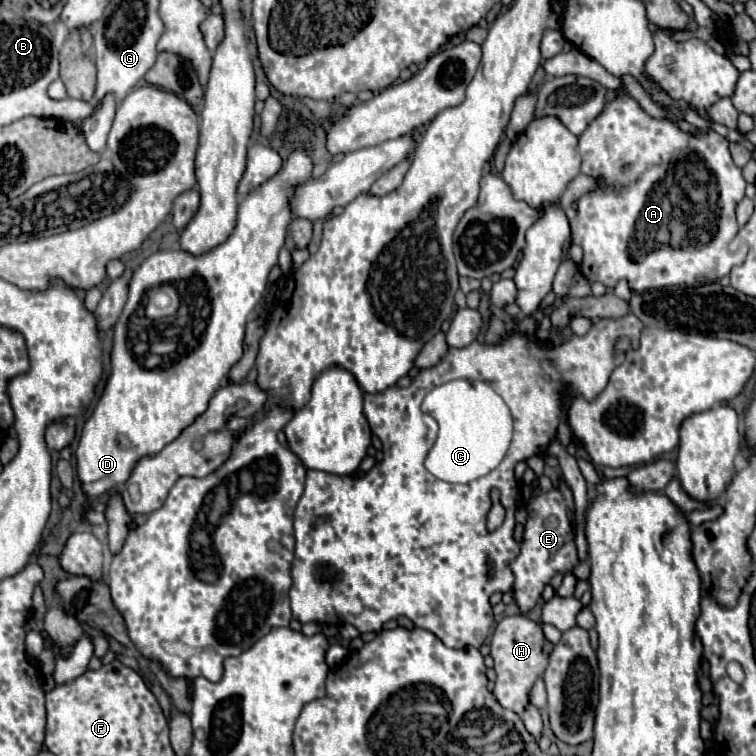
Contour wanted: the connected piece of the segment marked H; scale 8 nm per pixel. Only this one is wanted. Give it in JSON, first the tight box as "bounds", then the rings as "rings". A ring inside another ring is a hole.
{"bounds":[490,614,548,714],"rings":[[[524,614],[502,618],[492,634],[492,642],[490,642],[492,652],[490,654],[494,658],[494,670],[496,670],[494,696],[498,698],[498,702],[504,708],[514,710],[516,714],[522,714],[522,710],[528,704],[530,688],[534,686],[536,678],[540,678],[548,666],[548,656],[544,654],[542,644],[544,644],[542,626],[538,626]]]}

